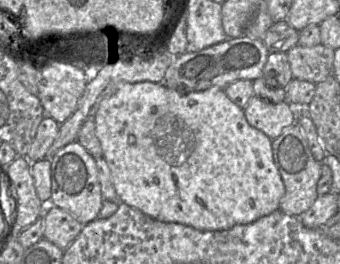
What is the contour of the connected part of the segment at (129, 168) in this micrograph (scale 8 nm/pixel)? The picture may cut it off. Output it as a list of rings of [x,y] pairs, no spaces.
[[[150,81],[119,83],[115,92],[100,103],[94,122],[96,136],[101,143],[103,158],[110,168],[119,200],[139,209],[153,219],[184,224],[200,231],[220,231],[230,229],[236,225],[252,223],[279,209],[280,200],[285,193],[285,186],[273,160],[272,139],[262,131],[249,125],[244,110],[228,98],[224,88],[211,87],[204,91],[179,92],[165,86],[163,83]]]

